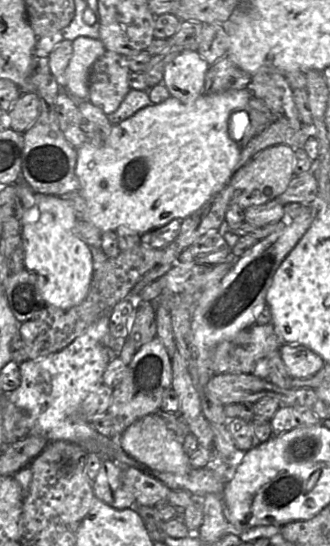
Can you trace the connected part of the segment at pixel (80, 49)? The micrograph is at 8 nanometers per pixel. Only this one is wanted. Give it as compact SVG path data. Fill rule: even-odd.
M79 36L72 41L72 56L61 79L63 89L73 98L88 99L89 76L94 62L106 52L100 39Z

